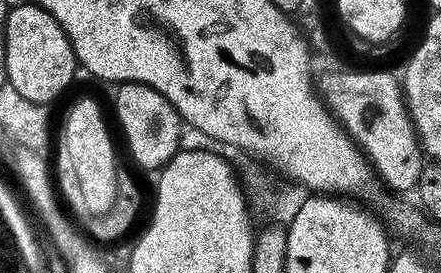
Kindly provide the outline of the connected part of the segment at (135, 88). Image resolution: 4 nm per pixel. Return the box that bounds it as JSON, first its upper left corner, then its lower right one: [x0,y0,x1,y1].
[114,81,184,170]

